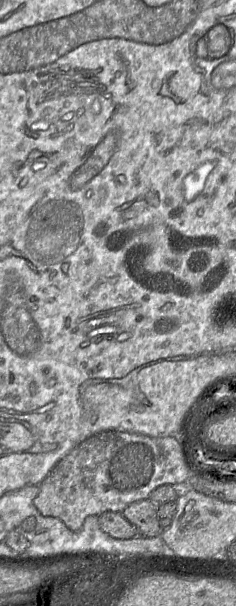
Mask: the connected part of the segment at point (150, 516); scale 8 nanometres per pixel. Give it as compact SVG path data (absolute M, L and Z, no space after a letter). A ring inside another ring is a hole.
M149 498L138 500L129 504L122 514L139 530L141 536L155 537L163 531L157 515L157 506Z

